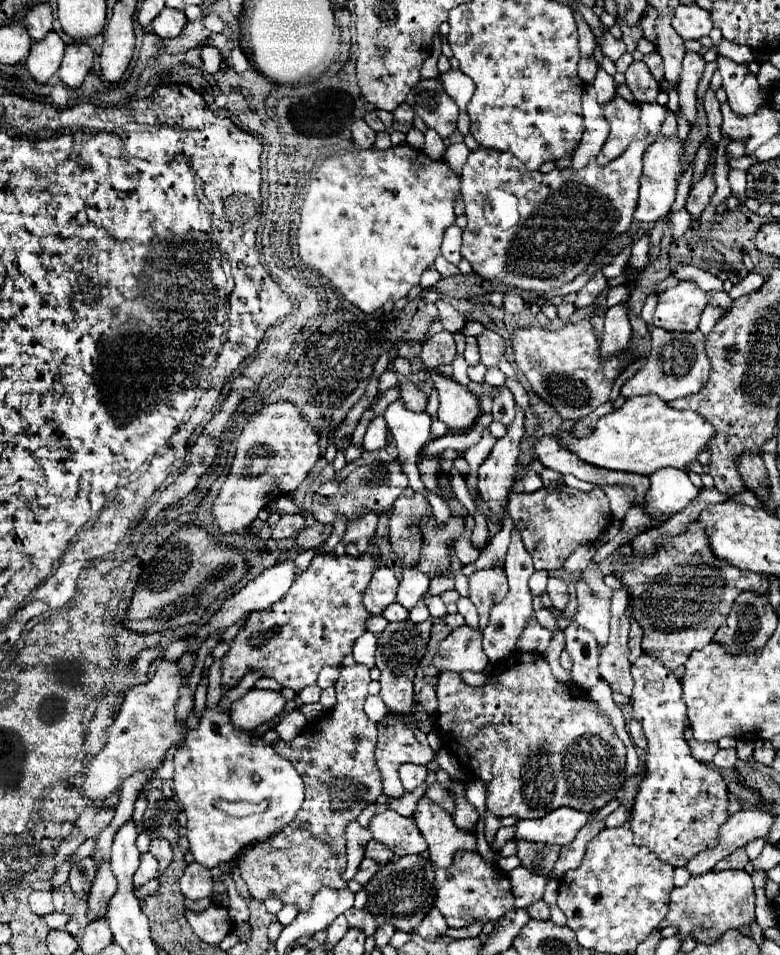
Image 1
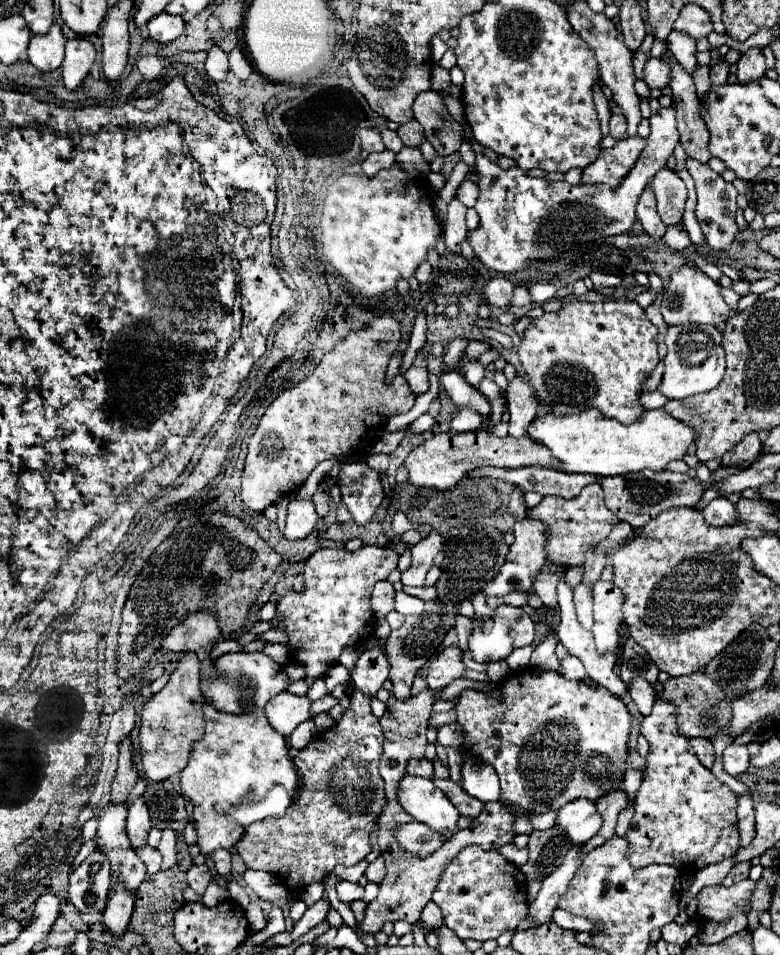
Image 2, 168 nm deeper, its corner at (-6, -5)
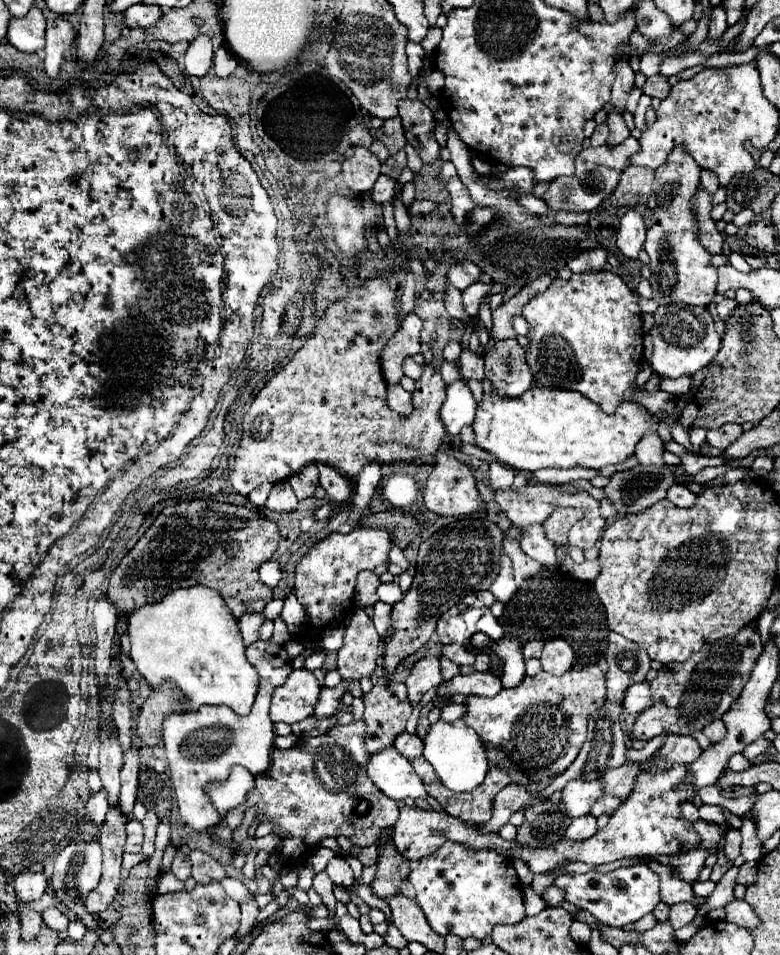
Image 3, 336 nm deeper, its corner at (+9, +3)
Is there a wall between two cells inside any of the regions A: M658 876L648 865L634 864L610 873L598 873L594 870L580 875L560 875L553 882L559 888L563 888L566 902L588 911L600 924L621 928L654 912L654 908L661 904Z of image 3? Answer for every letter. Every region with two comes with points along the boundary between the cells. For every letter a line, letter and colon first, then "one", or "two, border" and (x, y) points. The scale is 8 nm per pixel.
A: one

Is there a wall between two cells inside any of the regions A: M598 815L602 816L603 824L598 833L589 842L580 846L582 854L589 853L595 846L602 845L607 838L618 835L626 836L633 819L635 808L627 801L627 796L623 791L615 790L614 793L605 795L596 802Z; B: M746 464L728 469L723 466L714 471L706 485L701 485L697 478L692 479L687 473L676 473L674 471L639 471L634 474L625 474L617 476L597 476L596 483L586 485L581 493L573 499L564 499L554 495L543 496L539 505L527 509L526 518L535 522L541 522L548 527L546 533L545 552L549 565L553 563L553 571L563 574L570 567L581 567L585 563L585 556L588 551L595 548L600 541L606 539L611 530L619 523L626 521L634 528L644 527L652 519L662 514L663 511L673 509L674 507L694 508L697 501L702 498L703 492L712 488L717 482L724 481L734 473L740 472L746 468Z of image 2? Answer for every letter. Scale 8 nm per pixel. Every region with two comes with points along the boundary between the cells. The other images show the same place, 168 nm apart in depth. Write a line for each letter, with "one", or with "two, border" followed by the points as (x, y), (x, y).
A: two, border (630, 804), (627, 804), (618, 813), (614, 830), (616, 833)
B: two, border (596, 483), (601, 487), (604, 504), (620, 520)

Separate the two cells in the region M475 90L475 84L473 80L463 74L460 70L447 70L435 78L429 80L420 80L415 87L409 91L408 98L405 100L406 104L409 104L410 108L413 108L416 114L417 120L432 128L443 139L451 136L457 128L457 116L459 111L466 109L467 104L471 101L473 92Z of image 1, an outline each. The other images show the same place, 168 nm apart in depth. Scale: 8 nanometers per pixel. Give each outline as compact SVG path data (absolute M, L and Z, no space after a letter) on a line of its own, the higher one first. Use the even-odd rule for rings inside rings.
M452 69L443 72L443 74L439 73L436 80L440 81L443 90L455 101L457 107L461 111L465 110L475 90L473 80L460 70Z
M435 78L421 79L409 91L405 103L413 108L421 124L435 130L441 138L448 138L456 131L460 109Z

